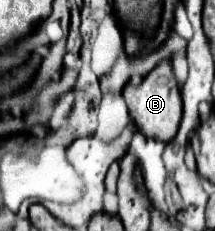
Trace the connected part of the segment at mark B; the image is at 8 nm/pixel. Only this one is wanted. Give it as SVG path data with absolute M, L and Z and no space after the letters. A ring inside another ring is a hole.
M170 61L160 63L146 79L142 79L140 85L128 83L122 95L124 95L126 107L128 107L132 119L142 135L162 141L162 143L170 143L176 137L180 119L182 119L182 97L180 97Z

